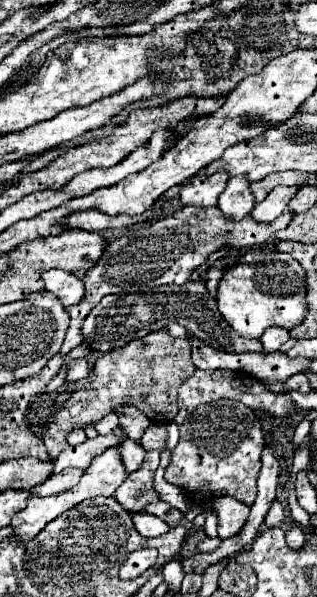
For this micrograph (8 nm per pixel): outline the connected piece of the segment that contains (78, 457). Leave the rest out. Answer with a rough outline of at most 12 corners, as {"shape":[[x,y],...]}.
{"shape":[[119,428],[107,436],[67,448],[51,462],[53,474],[73,466],[85,470],[97,454],[121,440]]}

